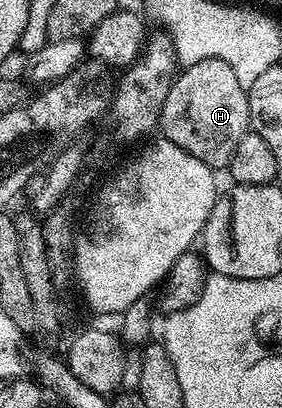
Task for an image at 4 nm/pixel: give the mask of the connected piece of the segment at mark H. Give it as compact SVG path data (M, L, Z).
M208 59L187 66L175 78L168 97L164 97L164 109L160 120L161 138L172 141L200 161L215 169L229 168L230 159L236 152L242 138L250 131L250 114L248 113L247 90L240 87L232 68L222 60Z

